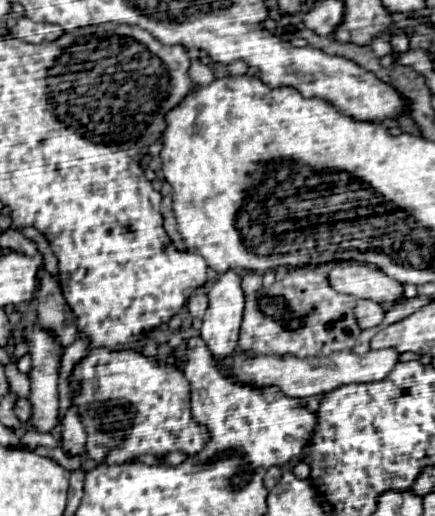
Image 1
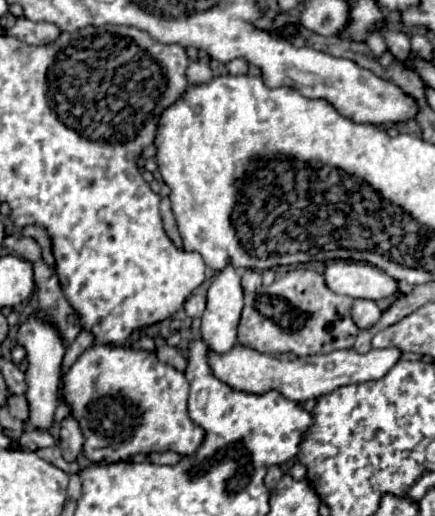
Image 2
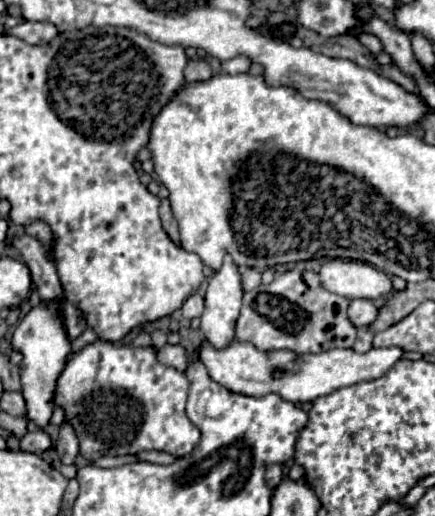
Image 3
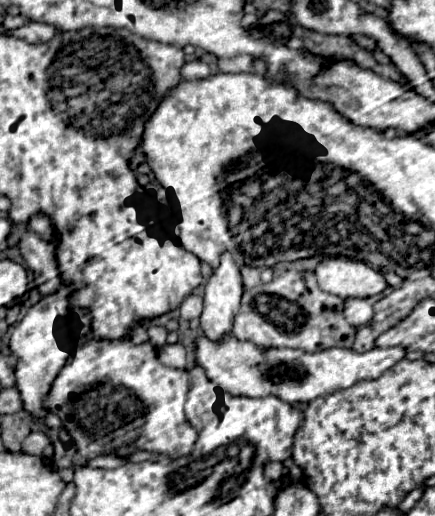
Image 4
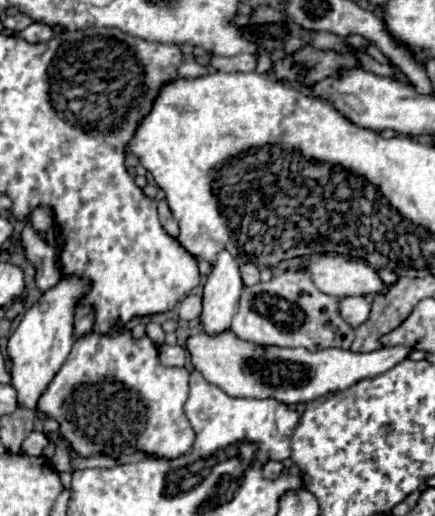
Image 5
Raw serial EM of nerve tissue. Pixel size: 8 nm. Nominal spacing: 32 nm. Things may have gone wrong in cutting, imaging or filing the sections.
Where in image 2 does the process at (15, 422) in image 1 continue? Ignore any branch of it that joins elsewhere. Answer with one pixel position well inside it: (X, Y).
(10, 423)

